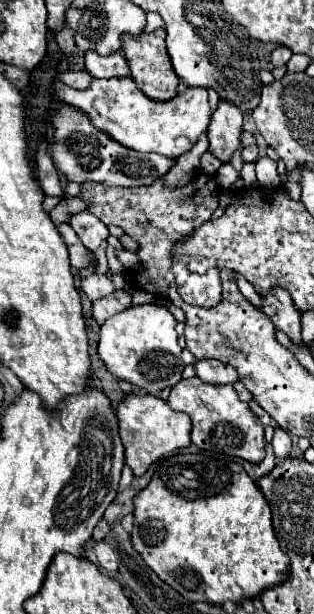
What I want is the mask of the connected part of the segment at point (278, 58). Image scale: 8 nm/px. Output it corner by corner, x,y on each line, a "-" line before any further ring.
277,47
277,49
273,49
273,53
271,53
271,63
275,65
275,67
283,67
283,65
287,65
287,61
289,61
289,57
291,57
293,53
287,49
287,47

